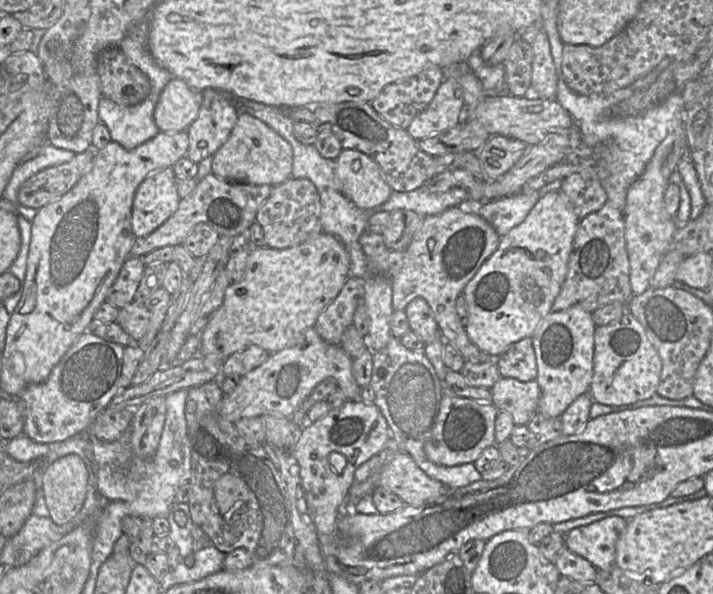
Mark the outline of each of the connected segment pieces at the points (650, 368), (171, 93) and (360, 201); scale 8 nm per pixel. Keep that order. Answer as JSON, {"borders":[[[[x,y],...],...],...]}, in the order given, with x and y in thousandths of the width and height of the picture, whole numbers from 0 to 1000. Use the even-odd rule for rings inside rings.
{"borders":[[[[881,524],[849,549],[837,549],[833,561],[832,636],[826,663],[835,677],[853,684],[888,680],[920,663],[928,623],[927,603],[910,572],[900,545]]],[[[241,130],[226,153],[215,199],[224,222],[252,222],[273,204],[282,175],[282,155],[268,148],[259,136]]],[[[480,251],[471,268],[473,318],[501,348],[522,355],[540,342],[550,316],[540,305],[532,278],[513,259],[498,251]]]]}

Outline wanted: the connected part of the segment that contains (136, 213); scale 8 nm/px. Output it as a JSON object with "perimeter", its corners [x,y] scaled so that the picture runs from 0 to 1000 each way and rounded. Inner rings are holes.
{"perimeter":[[[243,283],[206,295],[194,313],[185,345],[185,389],[202,399],[226,380],[250,350],[252,330]]]}

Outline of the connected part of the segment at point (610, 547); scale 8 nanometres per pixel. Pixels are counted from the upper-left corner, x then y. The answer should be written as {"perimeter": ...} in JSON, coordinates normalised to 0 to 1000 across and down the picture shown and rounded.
{"perimeter":[[[854,869],[805,889],[791,904],[792,921],[820,939],[837,960],[854,960],[863,951],[864,912],[878,884],[878,874]]]}

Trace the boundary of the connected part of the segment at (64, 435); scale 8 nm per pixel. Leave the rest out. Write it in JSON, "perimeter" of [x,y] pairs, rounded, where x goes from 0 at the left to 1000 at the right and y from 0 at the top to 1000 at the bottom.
{"perimeter":[[[125,556],[116,559],[74,618],[62,643],[39,648],[24,667],[34,709],[32,729],[49,744],[67,747],[90,742],[122,726],[158,668],[173,655],[170,652],[173,596],[171,581],[143,571]]]}

